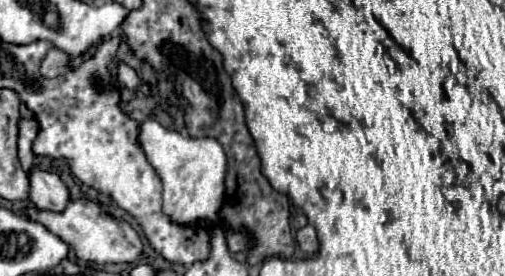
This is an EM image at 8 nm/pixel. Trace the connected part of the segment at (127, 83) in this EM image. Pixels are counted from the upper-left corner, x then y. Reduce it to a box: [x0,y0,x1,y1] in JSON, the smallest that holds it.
[115,61,139,89]

